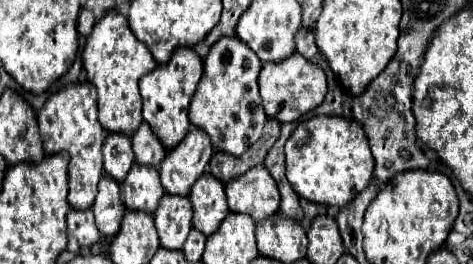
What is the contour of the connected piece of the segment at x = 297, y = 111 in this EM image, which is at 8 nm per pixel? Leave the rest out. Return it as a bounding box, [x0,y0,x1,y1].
[258,52,326,122]

